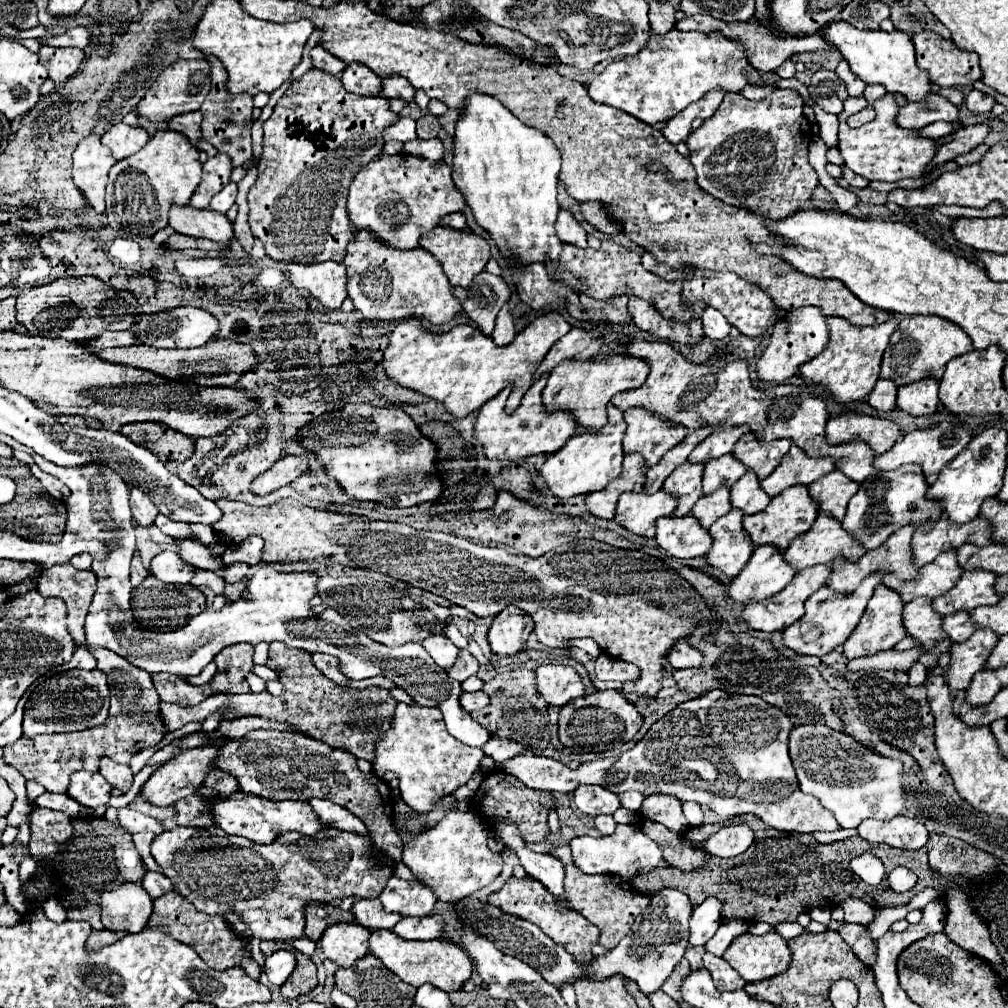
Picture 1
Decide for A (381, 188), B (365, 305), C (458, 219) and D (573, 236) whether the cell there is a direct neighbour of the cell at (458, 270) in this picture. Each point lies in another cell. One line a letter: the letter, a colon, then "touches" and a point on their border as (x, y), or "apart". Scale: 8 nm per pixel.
A: touches (425, 232)
B: touches (439, 263)
C: touches (452, 227)
D: apart

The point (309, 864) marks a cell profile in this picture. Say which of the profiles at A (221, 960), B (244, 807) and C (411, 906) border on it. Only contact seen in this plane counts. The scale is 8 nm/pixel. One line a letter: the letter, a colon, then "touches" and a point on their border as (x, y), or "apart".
A: touches (195, 906)
B: touches (268, 843)
C: touches (385, 886)

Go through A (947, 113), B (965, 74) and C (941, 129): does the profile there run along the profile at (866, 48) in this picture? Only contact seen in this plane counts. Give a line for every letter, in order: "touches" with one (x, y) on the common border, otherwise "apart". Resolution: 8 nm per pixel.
A: touches (923, 100)
B: touches (916, 61)
C: apart

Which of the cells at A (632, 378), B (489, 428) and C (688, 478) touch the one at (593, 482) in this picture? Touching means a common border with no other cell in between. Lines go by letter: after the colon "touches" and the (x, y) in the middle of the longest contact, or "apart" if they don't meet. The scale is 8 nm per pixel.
A: touches (600, 427)
B: touches (561, 446)
C: apart

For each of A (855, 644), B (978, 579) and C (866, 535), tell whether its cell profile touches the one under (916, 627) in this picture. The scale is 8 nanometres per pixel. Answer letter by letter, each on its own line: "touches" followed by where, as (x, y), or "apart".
A: touches (901, 620)
B: touches (933, 610)
C: apart

